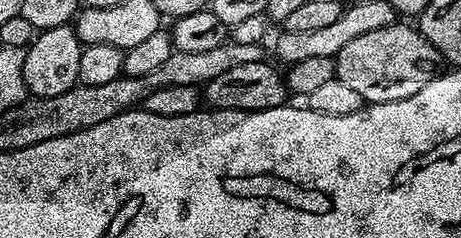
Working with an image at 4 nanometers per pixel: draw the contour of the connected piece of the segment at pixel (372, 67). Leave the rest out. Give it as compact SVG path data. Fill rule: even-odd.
M394 24L355 36L335 59L335 77L343 80L354 92L359 92L367 104L407 100L419 88L427 88L443 72L443 59L437 49L423 37L416 25Z

